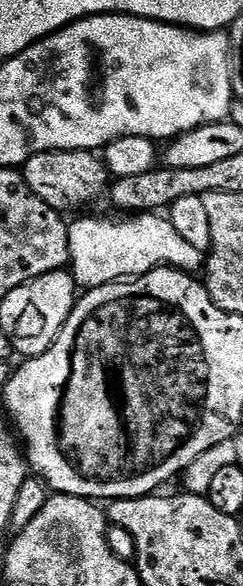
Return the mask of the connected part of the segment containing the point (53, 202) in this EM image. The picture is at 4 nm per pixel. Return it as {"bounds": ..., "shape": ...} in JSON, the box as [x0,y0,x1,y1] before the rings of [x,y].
{"bounds":[22,151,110,213],"shape":[[[47,151],[38,153],[24,162],[22,174],[26,185],[46,205],[56,211],[69,213],[79,207],[88,207],[99,195],[105,194],[110,183],[110,176],[104,160],[91,151]]]}

